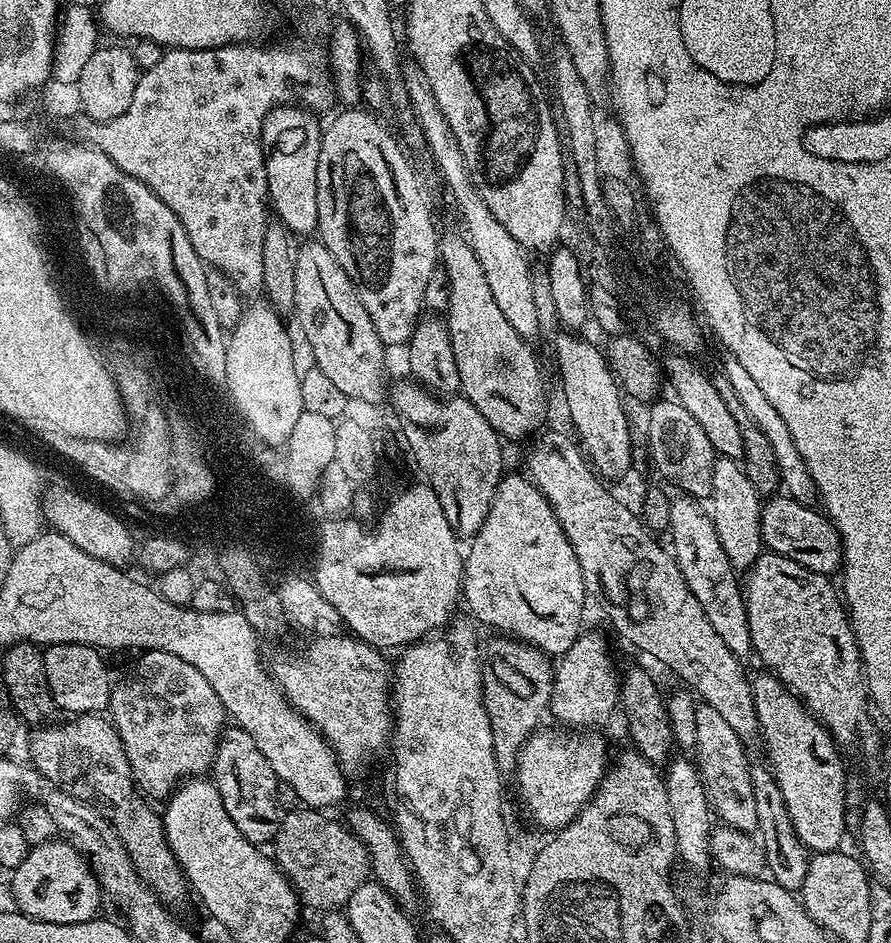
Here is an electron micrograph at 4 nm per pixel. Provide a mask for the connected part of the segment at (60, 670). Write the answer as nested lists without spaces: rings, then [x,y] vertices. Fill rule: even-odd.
[[[49,644],[43,649],[46,682],[50,682],[50,694],[57,709],[64,714],[103,713],[112,699],[113,677],[108,677],[108,668],[99,651],[88,644]]]

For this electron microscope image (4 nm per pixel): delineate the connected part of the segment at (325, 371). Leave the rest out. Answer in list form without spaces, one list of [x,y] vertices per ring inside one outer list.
[[[313,240],[313,242],[306,243],[294,256],[294,268],[295,268],[295,278],[294,278],[294,316],[297,316],[300,328],[310,346],[312,356],[316,362],[315,367],[317,371],[322,373],[332,384],[334,384],[336,390],[345,394],[348,399],[356,398],[366,401],[373,402],[375,404],[381,403],[380,400],[385,399],[386,391],[388,388],[388,381],[386,382],[384,378],[384,352],[386,352],[386,346],[381,342],[381,339],[378,338],[377,331],[374,330],[373,322],[370,320],[369,314],[366,312],[366,308],[362,306],[360,295],[358,295],[355,286],[351,278],[346,274],[341,268],[341,264],[337,262],[332,254],[330,254],[327,247],[324,244],[320,243],[318,240]]]

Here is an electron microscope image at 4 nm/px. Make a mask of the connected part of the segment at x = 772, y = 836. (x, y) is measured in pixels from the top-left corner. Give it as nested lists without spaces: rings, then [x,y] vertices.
[[[750,763],[750,782],[754,786],[754,811],[758,813],[756,827],[767,875],[778,886],[795,893],[806,882],[806,870],[810,859],[808,847],[798,838],[794,822],[790,822],[790,814],[786,810],[786,798],[782,798],[782,790],[778,790],[778,782],[773,778],[772,770],[767,763]]]

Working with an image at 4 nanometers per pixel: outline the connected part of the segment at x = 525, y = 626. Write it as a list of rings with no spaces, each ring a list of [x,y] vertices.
[[[501,475],[488,502],[488,513],[482,526],[471,537],[462,560],[462,600],[484,624],[539,648],[549,658],[559,658],[576,641],[584,620],[586,589],[582,566],[574,558],[574,546],[562,530],[550,502],[532,485],[527,475]]]

